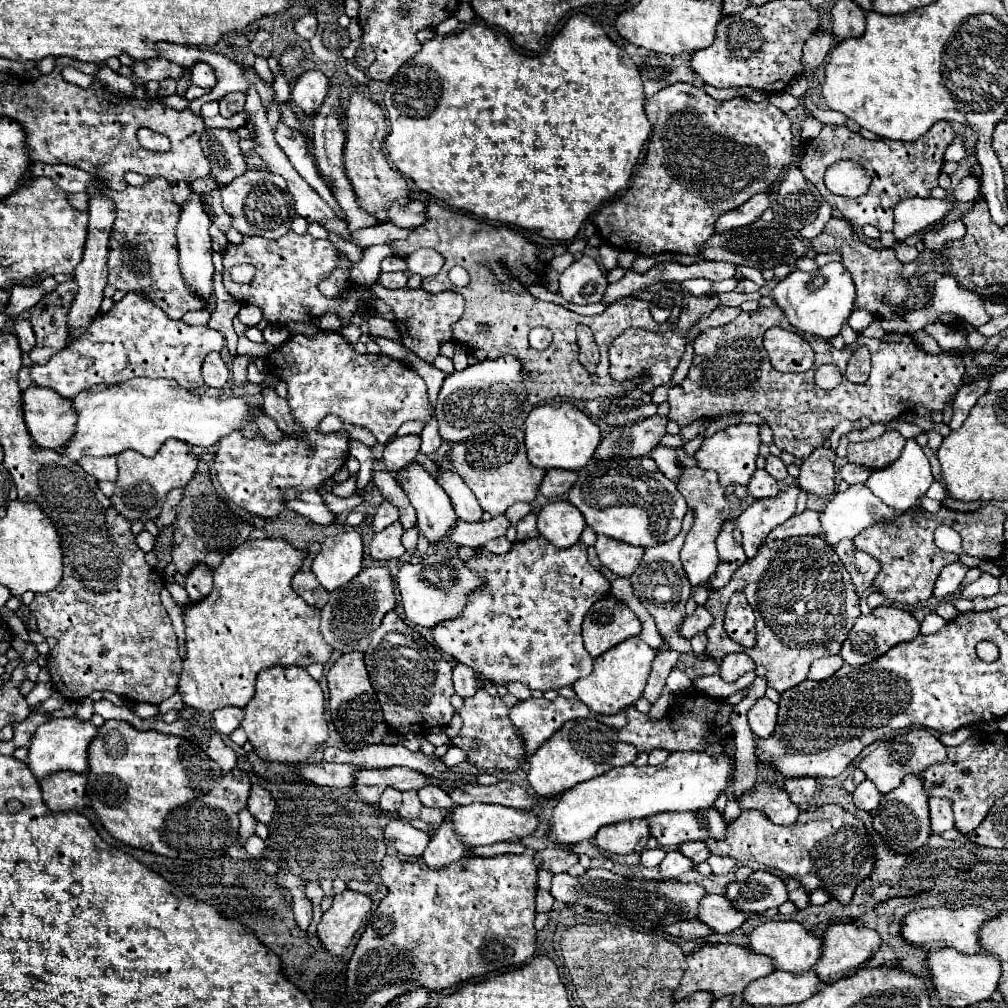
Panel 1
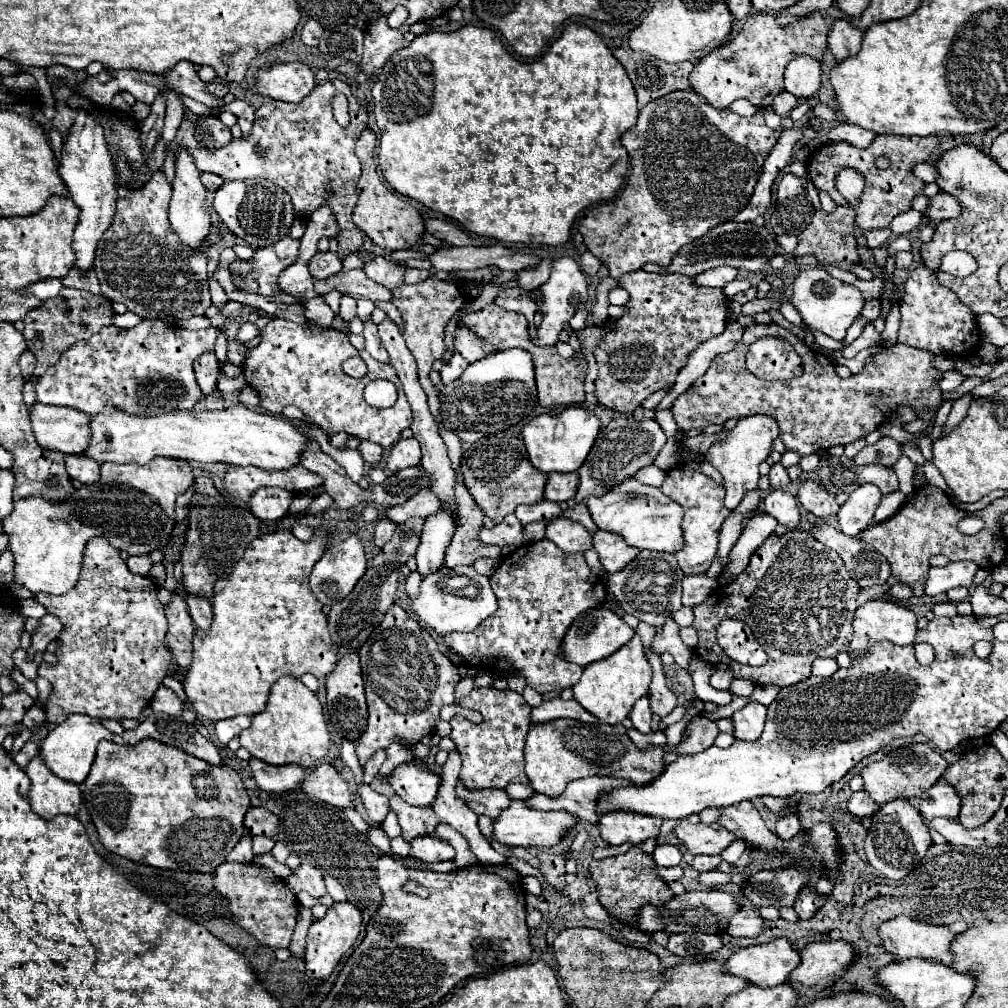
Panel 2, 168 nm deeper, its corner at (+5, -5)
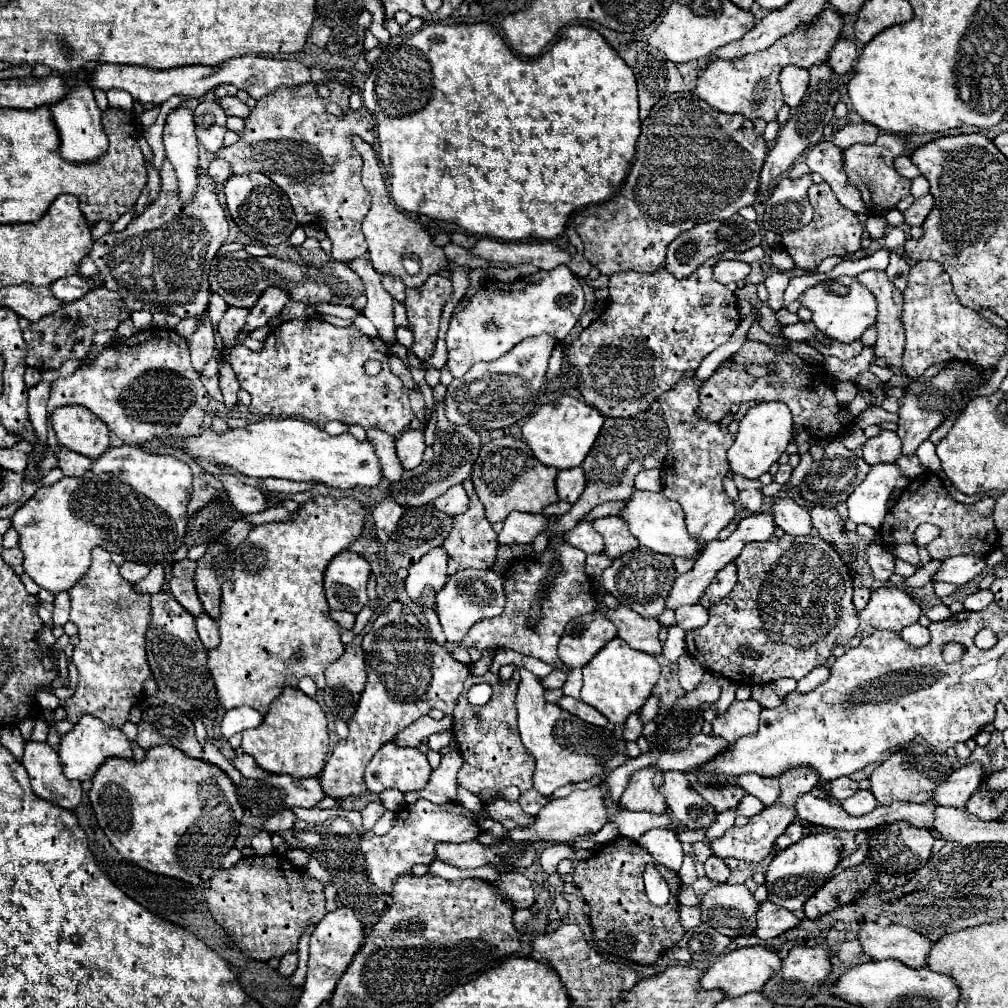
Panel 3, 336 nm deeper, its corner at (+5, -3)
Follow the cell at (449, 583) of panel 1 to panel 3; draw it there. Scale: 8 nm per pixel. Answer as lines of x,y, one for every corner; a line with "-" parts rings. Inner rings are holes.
464,569
452,577
448,577
448,583
444,589
436,595
438,607
438,619
446,633
448,641
460,641
472,625
476,625
482,619
498,617
504,611
506,605
506,593
504,593
504,575
496,571
476,571
476,569

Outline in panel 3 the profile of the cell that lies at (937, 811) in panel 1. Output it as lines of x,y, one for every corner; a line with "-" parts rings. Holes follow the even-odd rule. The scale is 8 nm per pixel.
966,763
964,767
954,771
944,785
936,787
934,803
948,807
964,807
970,795
980,787
982,779
984,779
984,765

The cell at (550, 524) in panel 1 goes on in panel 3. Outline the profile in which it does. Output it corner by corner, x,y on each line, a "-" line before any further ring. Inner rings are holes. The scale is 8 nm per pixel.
590,521
578,523
564,539
566,539
566,543
570,543
572,547
576,547
584,553
602,553
604,551
604,539
600,533
594,531

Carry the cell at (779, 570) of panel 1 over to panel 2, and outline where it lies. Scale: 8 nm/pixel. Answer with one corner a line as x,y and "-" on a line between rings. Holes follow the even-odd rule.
794,529
780,537
772,535
760,549
756,549
756,553
750,559
750,565
740,575
736,575
732,583
726,583
724,597
720,601
704,601
694,607
692,627
698,631
698,639
700,639
696,645
696,653
700,655
700,659
704,659
710,665
716,665
718,661
730,665
738,679
750,679
756,685
778,685
778,687
794,685
810,677
810,667
814,659
836,657
836,653
848,647
848,639
852,637
852,617
854,611
858,609
856,605
858,591
860,587
856,587
856,581
850,579
836,551
818,543
804,529
-
724,617
738,617
744,623
748,623
748,627
756,635
756,641
768,653
766,665
762,667
738,665
728,655
724,655
724,651
716,643
716,625

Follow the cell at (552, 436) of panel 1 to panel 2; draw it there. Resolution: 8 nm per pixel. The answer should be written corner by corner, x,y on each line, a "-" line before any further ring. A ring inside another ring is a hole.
566,407
562,415
538,415
522,429
522,441
530,463
542,473
572,473
586,461
600,431
600,419
586,407

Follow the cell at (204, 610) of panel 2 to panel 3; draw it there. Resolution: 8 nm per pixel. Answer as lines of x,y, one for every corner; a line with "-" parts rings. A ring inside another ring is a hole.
202,613
200,617
196,617
196,629
198,629
198,635
204,643
204,647
210,651
210,649
216,649
220,645
220,635
218,635
218,625
216,621
212,621
212,617
208,617
206,613

